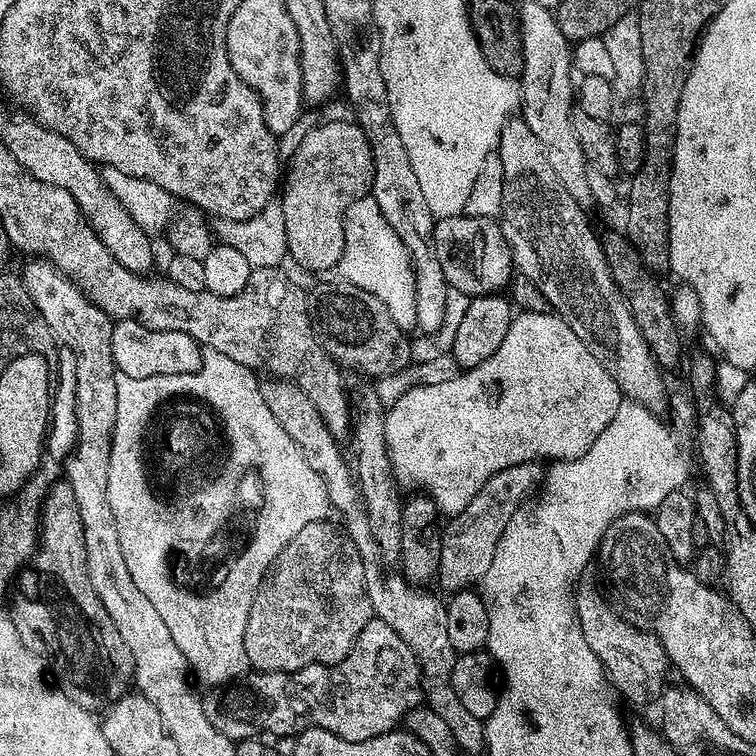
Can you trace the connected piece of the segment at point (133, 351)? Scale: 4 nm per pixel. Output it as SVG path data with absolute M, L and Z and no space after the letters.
M118 320L113 323L110 350L116 371L130 378L154 378L162 374L190 374L198 371L204 357L202 346L194 338L190 338L190 334L182 334L178 330L154 330L142 326L137 320Z

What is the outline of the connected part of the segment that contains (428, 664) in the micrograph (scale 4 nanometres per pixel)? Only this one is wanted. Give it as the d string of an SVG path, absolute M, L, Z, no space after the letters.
M270 378L261 383L260 392L263 394L263 401L266 402L267 409L274 415L275 420L286 431L286 434L290 436L291 441L298 446L300 456L304 457L306 462L309 463L310 468L322 477L323 485L326 486L329 505L335 510L335 513L337 510L341 514L343 518L343 523L341 522L343 531L354 542L355 549L358 550L359 557L363 560L367 594L370 602L373 604L375 619L386 622L386 626L391 626L398 633L398 638L402 638L402 642L406 642L410 646L410 650L414 650L414 654L420 663L420 673L424 683L424 697L427 707L432 708L434 714L438 714L438 718L442 718L442 722L446 722L446 726L450 726L457 745L463 751L465 748L468 752L483 753L485 751L484 721L474 718L474 714L470 714L470 710L466 710L466 706L462 706L462 702L458 702L458 694L454 694L452 671L454 670L454 662L458 654L454 650L454 646L450 646L448 627L446 627L445 601L443 599L439 600L436 596L431 596L427 589L414 587L403 575L396 573L396 575L392 574L385 577L382 574L384 562L380 557L379 548L370 527L370 518L368 518L364 501L361 498L355 473L349 461L347 464L344 460L338 446L339 441L330 434L329 428L322 422L321 415L318 414L317 407L310 402L310 398L307 398L306 394L302 393L299 384L295 381Z

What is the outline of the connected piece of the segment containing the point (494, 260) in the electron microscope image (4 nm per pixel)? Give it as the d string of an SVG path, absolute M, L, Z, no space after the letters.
M463 214L437 219L432 230L432 244L453 293L461 292L464 298L471 298L491 292L500 294L509 287L514 275L512 251L495 219Z

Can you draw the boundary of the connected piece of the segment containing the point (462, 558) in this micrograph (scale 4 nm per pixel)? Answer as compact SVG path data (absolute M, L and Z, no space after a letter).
M537 462L510 466L510 470L494 474L494 478L478 490L470 506L443 525L438 584L445 588L445 593L468 590L483 581L486 570L490 570L490 562L494 562L494 550L498 550L502 530L506 530L510 518L514 518L516 511L525 503L524 495L532 491L535 493L541 487L545 471L545 465Z

